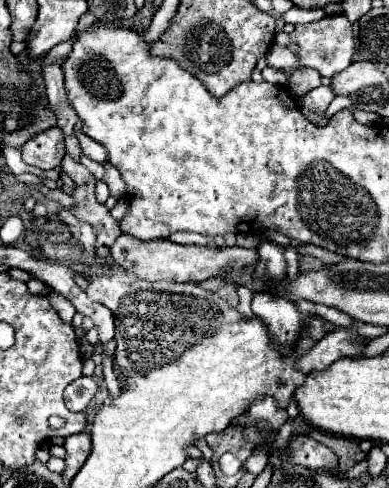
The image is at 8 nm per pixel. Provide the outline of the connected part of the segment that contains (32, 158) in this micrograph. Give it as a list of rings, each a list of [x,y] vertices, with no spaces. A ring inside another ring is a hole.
[[[54,127],[44,133],[34,135],[24,147],[22,147],[22,159],[28,165],[40,167],[40,169],[54,169],[60,165],[64,157],[64,135],[62,129]]]

